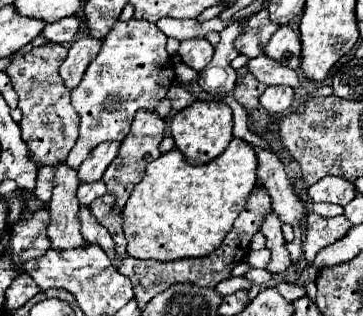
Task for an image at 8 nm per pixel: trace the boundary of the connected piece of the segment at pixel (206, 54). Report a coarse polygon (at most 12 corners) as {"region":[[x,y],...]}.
{"region":[[207,39],[181,41],[179,57],[201,71],[213,57]]}

